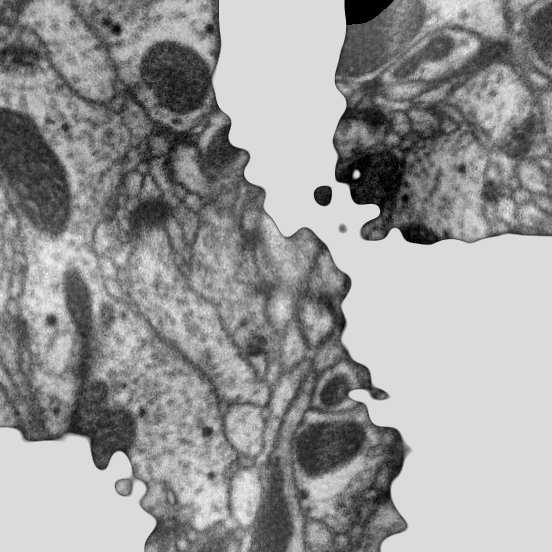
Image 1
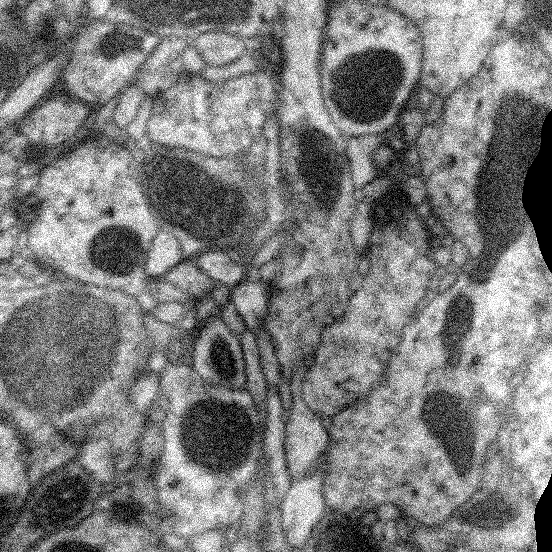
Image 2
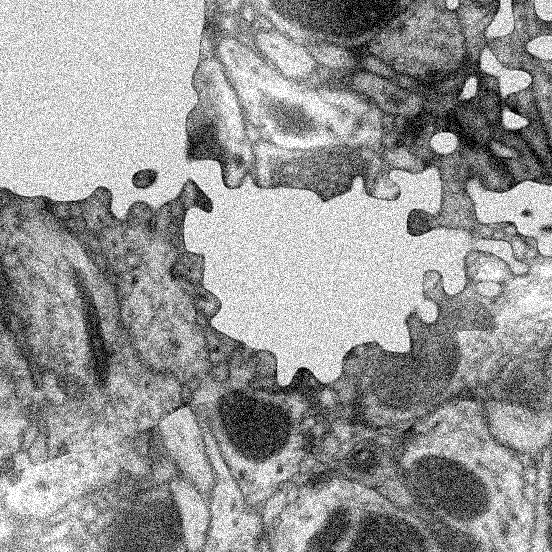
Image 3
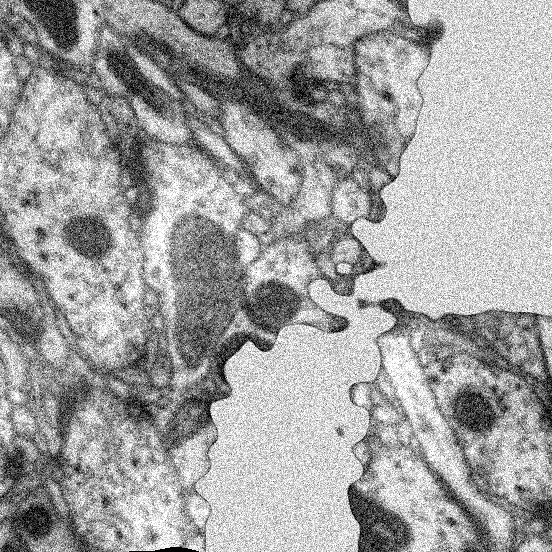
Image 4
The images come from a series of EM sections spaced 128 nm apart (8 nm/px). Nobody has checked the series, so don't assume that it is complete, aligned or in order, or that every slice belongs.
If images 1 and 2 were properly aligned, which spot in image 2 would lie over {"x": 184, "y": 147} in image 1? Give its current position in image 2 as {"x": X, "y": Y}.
{"x": 354, "y": 149}

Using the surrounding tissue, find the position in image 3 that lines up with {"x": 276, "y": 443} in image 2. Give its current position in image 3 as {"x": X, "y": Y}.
{"x": 206, "y": 423}

